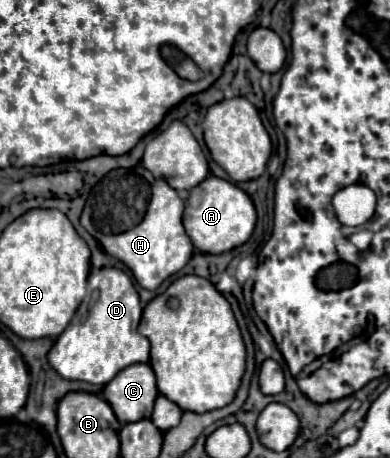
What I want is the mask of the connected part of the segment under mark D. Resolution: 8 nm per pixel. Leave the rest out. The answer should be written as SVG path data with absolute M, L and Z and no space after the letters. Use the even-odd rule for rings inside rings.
M119 268L93 270L87 278L87 296L83 298L69 326L63 330L61 336L57 336L53 348L47 354L47 360L51 368L65 380L83 380L89 384L105 386L109 380L113 380L113 376L117 376L117 372L121 372L121 368L137 362L149 362L149 340L137 332L139 320L141 302L131 278Z

